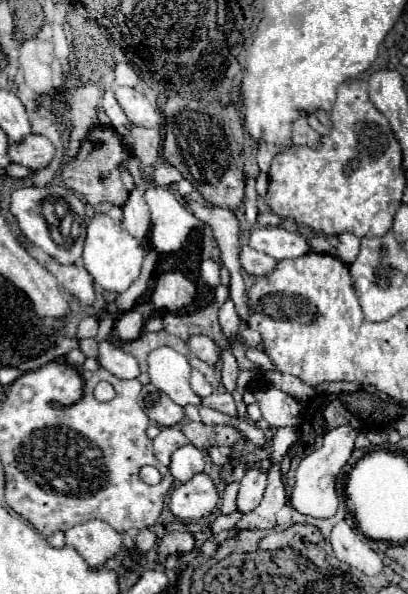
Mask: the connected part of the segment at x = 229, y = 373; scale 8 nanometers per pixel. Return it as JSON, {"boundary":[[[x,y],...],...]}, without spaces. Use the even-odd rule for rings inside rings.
{"boundary":[[[223,351],[221,353],[221,361],[223,361],[223,385],[225,389],[233,395],[235,399],[235,405],[237,405],[237,415],[239,417],[247,417],[247,403],[243,401],[243,391],[237,389],[237,375],[239,375],[239,369],[237,369],[237,361],[233,357],[231,351]]]}

